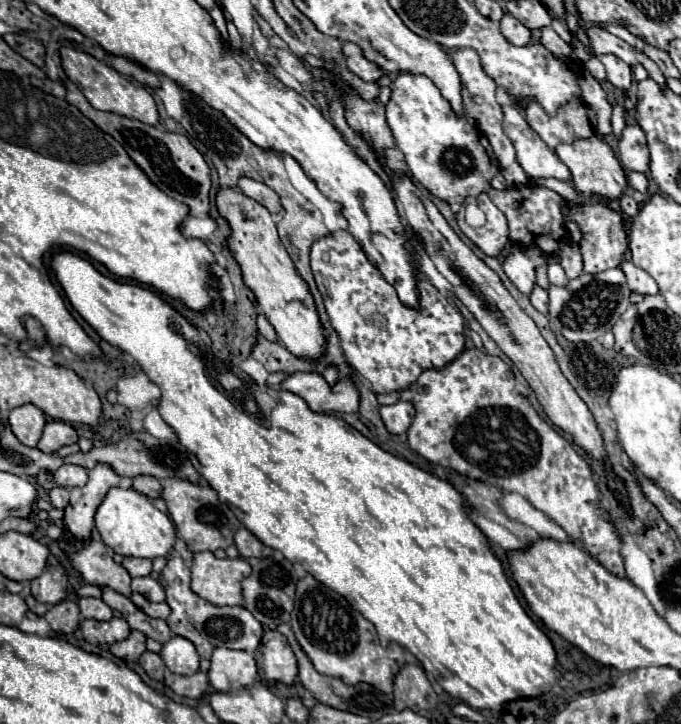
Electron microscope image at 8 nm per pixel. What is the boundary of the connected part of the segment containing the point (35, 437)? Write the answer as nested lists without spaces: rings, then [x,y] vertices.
[[[25,404],[25,406],[11,410],[9,424],[11,424],[15,436],[25,446],[33,448],[33,446],[37,446],[37,442],[43,434],[43,428],[47,424],[47,416],[39,408],[35,408],[33,404]]]

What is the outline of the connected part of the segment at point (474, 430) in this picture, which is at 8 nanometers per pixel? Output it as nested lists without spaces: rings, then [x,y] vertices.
[[[477,348],[463,350],[451,364],[439,370],[427,370],[411,386],[415,418],[407,430],[409,446],[433,464],[451,468],[463,476],[499,486],[507,492],[517,492],[525,496],[537,510],[545,512],[553,522],[557,522],[567,534],[581,540],[589,554],[595,556],[611,574],[623,578],[623,560],[619,556],[619,534],[611,522],[605,522],[601,504],[597,502],[599,490],[591,476],[587,460],[583,460],[571,442],[567,442],[549,422],[545,422],[515,390],[515,378],[511,368],[495,356],[489,356]]]

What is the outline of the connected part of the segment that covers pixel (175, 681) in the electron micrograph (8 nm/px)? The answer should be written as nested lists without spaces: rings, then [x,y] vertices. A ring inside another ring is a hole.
[[[167,670],[165,672],[165,684],[179,696],[199,698],[207,690],[209,680],[207,680],[205,672],[195,672],[191,676],[179,676],[179,674],[173,674]]]

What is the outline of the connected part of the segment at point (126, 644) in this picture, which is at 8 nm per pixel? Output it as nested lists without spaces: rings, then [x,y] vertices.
[[[133,630],[127,640],[111,644],[111,654],[121,660],[127,660],[127,662],[137,662],[139,656],[145,652],[145,640],[147,638],[143,632]]]

